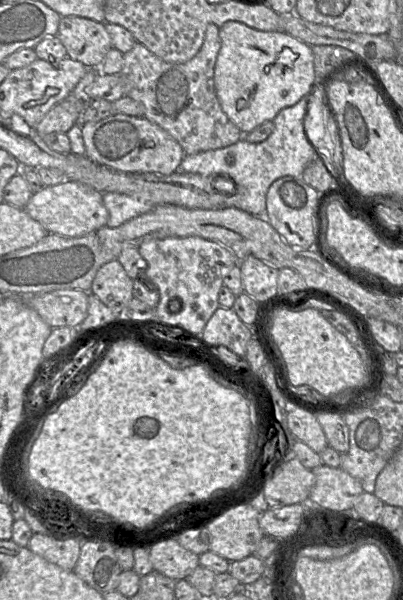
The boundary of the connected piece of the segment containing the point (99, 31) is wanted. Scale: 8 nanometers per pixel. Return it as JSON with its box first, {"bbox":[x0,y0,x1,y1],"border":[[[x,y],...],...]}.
{"bbox":[57,16,112,69],"border":[[[78,16],[61,17],[57,37],[67,51],[67,57],[81,62],[88,69],[99,69],[106,54],[112,48],[111,37],[104,23]]]}

